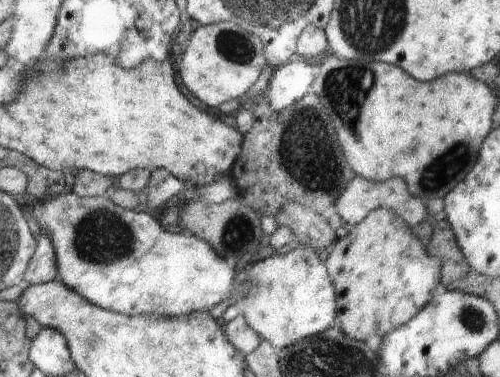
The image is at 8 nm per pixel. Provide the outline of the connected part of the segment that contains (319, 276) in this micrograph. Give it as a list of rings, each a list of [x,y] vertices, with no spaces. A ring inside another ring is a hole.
[[[295,245],[249,265],[248,280],[252,291],[242,299],[241,314],[277,352],[303,338],[319,335],[335,324],[337,297],[327,264],[319,259],[318,253],[309,246]]]

